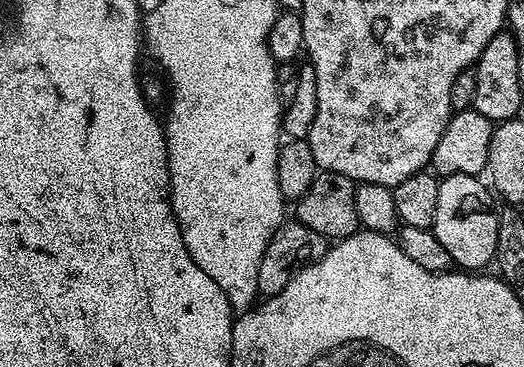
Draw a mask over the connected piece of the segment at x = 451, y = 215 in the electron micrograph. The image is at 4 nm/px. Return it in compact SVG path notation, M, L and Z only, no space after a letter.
M446 174L437 183L439 198L435 200L435 220L431 229L439 244L443 244L443 248L449 254L450 263L465 272L484 271L488 267L485 265L488 262L490 265L495 259L498 211L495 206L493 210L494 195L487 189L484 181L480 182L481 180L480 177L472 174Z

